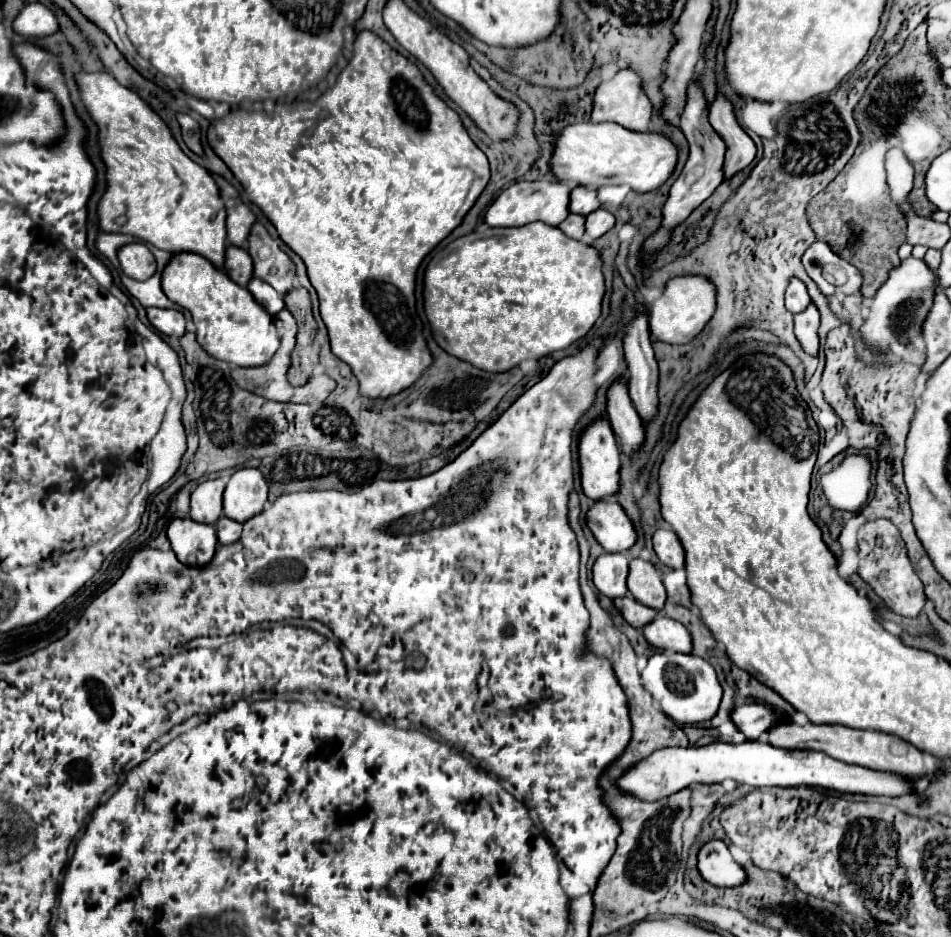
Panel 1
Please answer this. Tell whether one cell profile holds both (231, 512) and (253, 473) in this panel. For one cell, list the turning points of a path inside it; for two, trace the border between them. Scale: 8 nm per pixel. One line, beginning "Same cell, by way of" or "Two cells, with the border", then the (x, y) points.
Same cell, by way of (235, 511)

